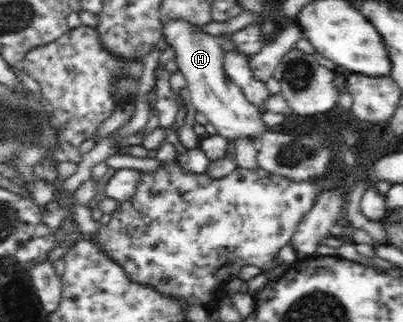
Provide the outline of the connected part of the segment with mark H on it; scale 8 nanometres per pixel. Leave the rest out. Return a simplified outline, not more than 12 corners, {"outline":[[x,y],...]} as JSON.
{"outline":[[167,16],[162,35],[192,104],[231,144],[261,112],[225,73],[217,36]]}

